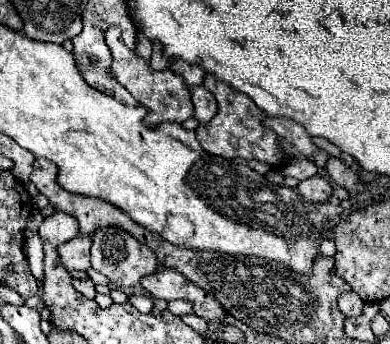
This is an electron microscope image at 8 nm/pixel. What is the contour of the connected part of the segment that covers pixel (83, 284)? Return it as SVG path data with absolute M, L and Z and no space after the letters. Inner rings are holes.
M74 279L74 289L78 293L82 293L84 297L90 297L90 299L94 299L94 295L96 295L94 283L90 279Z

